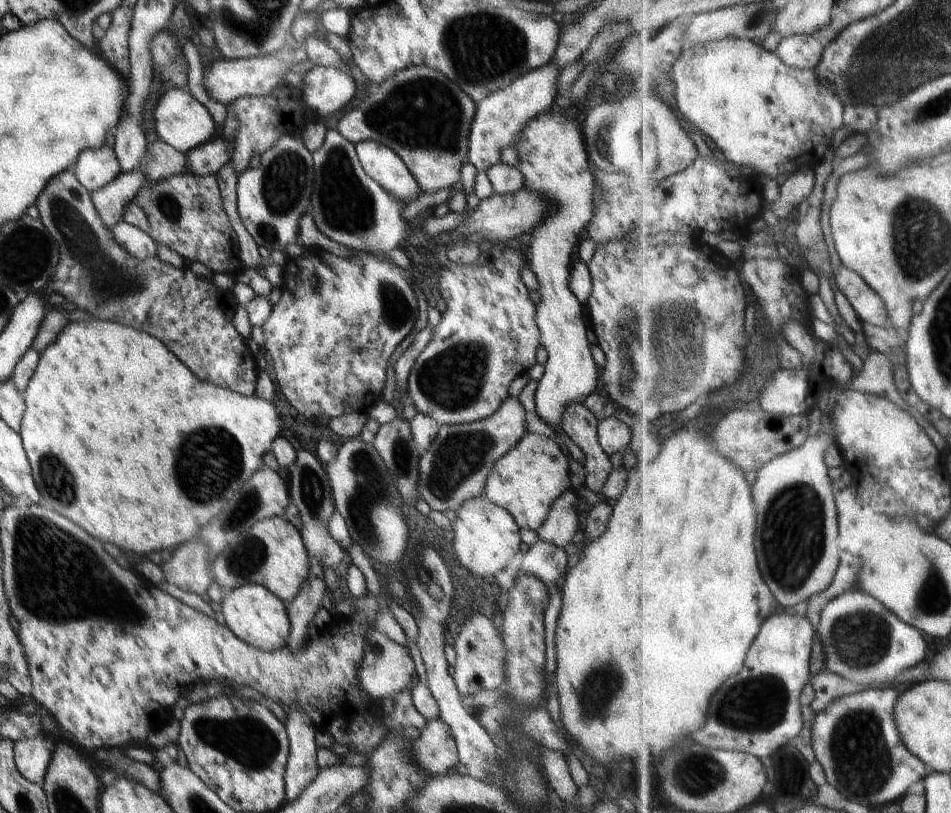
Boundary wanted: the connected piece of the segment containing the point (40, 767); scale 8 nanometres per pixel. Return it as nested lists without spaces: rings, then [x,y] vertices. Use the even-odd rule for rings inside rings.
[[[42,734],[33,739],[16,741],[13,753],[20,775],[31,783],[44,786],[45,774],[51,754],[44,745]]]

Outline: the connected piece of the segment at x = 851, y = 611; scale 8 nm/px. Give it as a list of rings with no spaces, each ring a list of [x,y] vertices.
[[[854,588],[833,600],[822,612],[818,628],[822,648],[827,652],[827,666],[835,673],[858,684],[871,687],[885,687],[894,684],[897,676],[917,667],[929,659],[930,646],[919,628],[904,622],[875,596]]]

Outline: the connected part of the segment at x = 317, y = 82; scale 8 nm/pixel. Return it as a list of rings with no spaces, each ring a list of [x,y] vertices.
[[[314,66],[306,71],[302,85],[303,102],[322,117],[342,110],[356,93],[353,74],[348,67],[341,71],[332,67]]]

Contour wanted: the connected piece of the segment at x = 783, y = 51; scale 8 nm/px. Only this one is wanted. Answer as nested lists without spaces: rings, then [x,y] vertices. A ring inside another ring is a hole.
[[[815,35],[785,37],[778,46],[778,54],[784,62],[801,69],[816,69],[822,62],[826,47]]]

